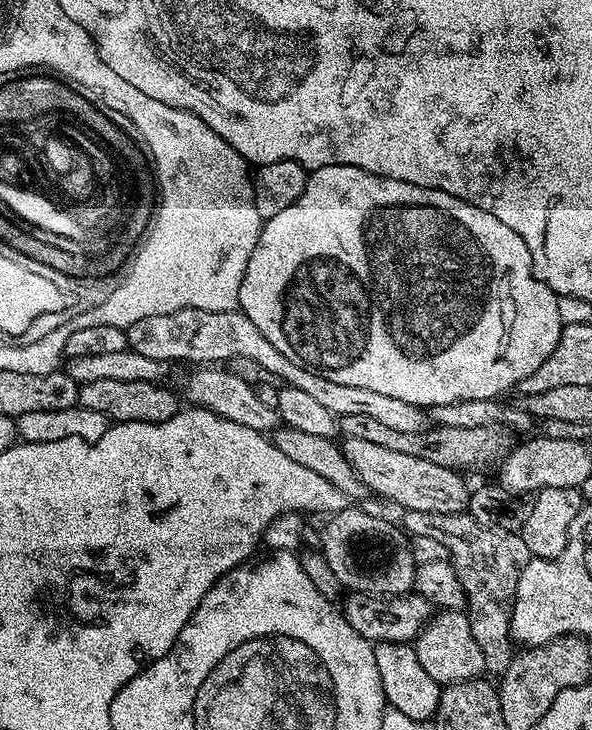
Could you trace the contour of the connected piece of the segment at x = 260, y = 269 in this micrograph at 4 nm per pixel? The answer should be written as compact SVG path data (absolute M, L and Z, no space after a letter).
M331 164L311 169L306 190L294 206L286 206L274 218L263 221L258 246L250 254L246 274L240 287L239 311L258 326L262 338L298 366L316 372L330 382L342 382L342 386L362 386L362 390L378 390L378 394L390 394L390 398L402 398L402 402L416 404L431 410L435 404L449 404L459 400L495 400L503 392L515 389L558 346L560 329L558 318L558 296L552 287L536 275L532 267L532 255L528 244L522 242L506 222L498 222L494 214L486 214L478 206L454 198L442 190L423 188L410 182L379 176L358 166Z

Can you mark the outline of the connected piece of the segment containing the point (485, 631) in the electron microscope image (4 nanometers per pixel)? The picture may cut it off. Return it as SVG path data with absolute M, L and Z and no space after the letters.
M405 511L403 516L413 533L431 532L442 546L448 548L458 582L462 582L462 590L468 599L466 615L474 630L474 638L478 638L482 646L484 667L489 673L502 674L512 665L514 655L512 607L516 601L520 570L528 565L530 559L526 542L515 532L479 525L464 512L430 514Z

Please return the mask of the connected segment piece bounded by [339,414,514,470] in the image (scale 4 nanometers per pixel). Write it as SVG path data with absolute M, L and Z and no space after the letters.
M350 414L339 417L340 431L345 437L357 436L362 442L375 442L385 450L398 450L398 454L410 454L413 458L426 458L426 462L438 462L438 466L465 470L464 468L495 469L512 453L513 433L503 424L486 426L433 427L431 430L402 434L402 430L392 430L383 422L370 418L367 414Z

